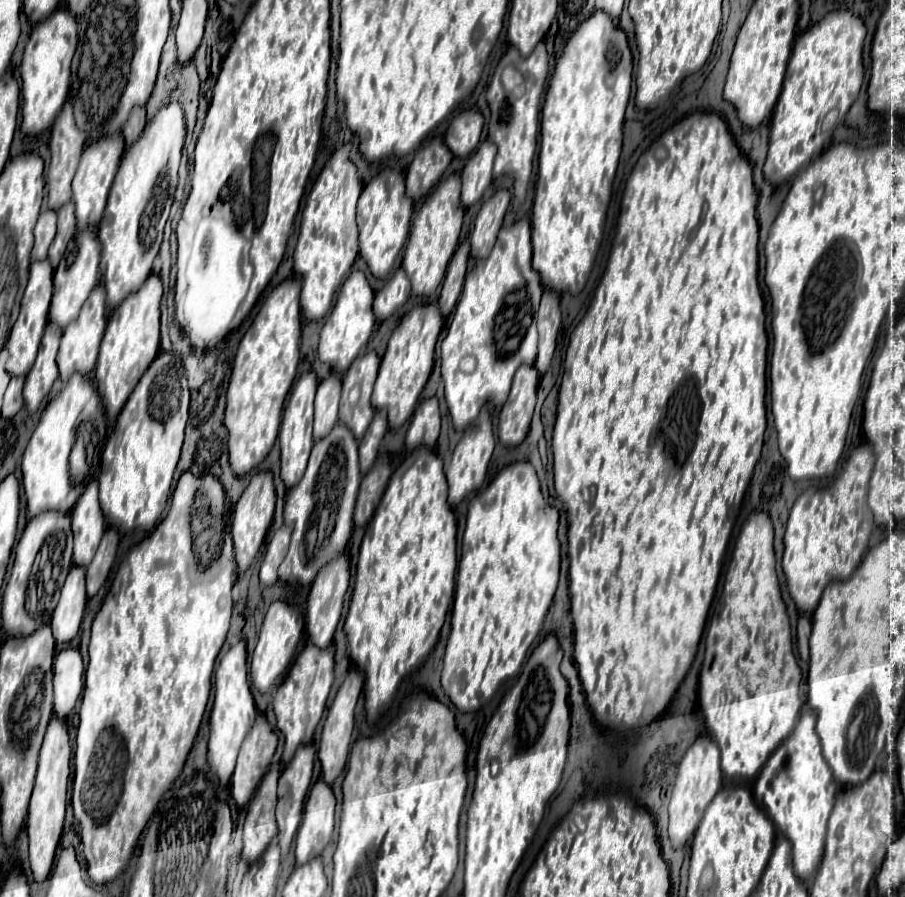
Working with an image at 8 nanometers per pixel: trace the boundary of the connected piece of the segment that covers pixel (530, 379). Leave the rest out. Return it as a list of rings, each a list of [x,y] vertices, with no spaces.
[[[520,365],[512,381],[510,395],[500,411],[498,439],[502,445],[516,447],[526,439],[534,413],[538,381],[540,373],[536,373],[536,367]]]

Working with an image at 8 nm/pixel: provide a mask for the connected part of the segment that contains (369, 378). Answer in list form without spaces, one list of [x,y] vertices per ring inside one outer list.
[[[368,351],[350,365],[342,377],[342,399],[340,399],[340,423],[344,423],[356,439],[362,439],[368,423],[372,421],[374,407],[370,405],[372,385],[380,367],[376,351]]]

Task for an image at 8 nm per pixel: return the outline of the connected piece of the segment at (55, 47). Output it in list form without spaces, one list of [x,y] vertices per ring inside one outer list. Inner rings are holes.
[[[56,9],[48,21],[40,21],[30,31],[20,65],[22,75],[22,131],[40,135],[50,129],[54,117],[62,109],[70,89],[70,61],[78,43],[76,19],[66,9]]]

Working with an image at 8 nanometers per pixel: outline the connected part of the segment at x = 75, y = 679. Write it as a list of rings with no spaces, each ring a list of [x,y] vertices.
[[[62,649],[56,653],[54,671],[54,713],[64,719],[78,703],[84,687],[84,663],[78,649]]]

